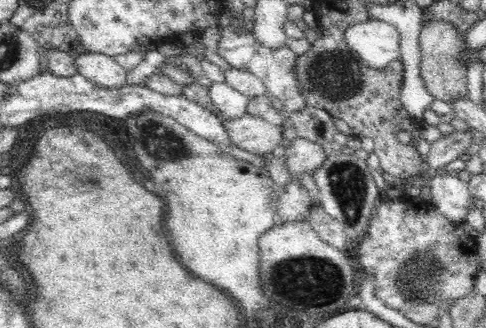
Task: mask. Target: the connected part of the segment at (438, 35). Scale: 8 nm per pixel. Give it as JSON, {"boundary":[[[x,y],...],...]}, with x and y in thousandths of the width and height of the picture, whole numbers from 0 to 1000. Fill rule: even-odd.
{"boundary":[[[918,61],[872,67],[860,119],[866,155],[862,207],[879,274],[893,296],[920,314],[947,293],[965,299],[959,265],[961,198],[951,177],[955,143],[961,143],[961,134],[951,104],[938,91],[938,79],[930,67],[918,67]]]}

